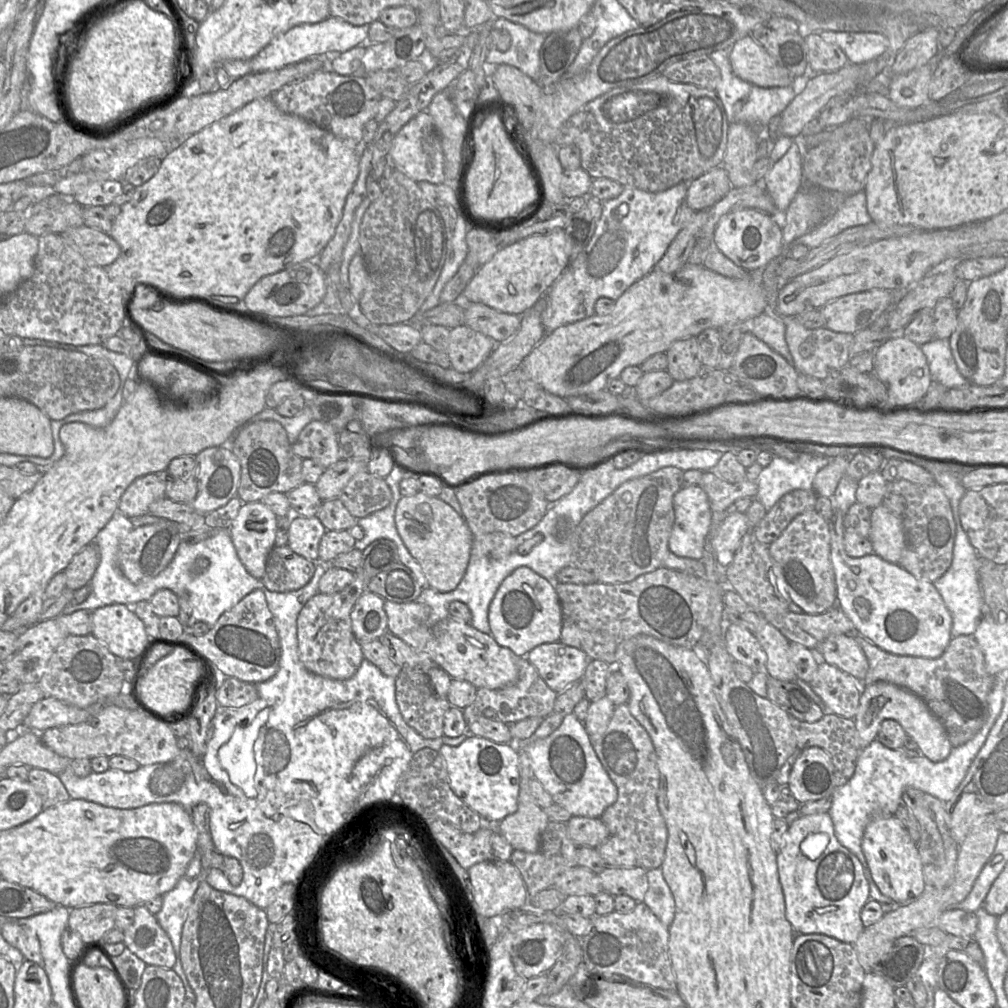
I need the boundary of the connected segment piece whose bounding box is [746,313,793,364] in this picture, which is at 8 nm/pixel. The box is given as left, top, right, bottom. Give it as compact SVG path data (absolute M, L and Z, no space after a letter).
M762 313L746 323L746 331L766 343L773 351L793 364L792 355L785 341L785 324Z

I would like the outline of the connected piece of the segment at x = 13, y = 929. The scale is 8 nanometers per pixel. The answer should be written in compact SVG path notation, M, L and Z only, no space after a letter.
M4 922L1 934L10 945L22 953L25 960L43 966L39 940L33 930L17 922Z

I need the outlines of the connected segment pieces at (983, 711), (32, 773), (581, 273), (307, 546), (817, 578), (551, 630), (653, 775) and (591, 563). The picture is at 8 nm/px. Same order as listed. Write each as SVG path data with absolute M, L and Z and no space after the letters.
M973 634L952 638L938 658L892 654L861 635L853 638L868 660L868 671L862 680L864 685L884 681L919 696L943 724L953 747L965 744L982 728L989 714L988 695L993 687L994 676L987 672L984 654Z
M30 768L28 782L42 799L42 808L46 810L59 803L64 803L70 796L58 776L39 768Z
M679 183L665 191L651 193L637 188L624 187L618 197L602 201L602 214L590 242L569 263L544 295L547 297L547 307L543 312L545 336L561 326L596 315L595 303L599 298L607 297L616 301L631 285L654 269L677 234L696 213L686 204L687 188L688 183Z
M291 516L287 546L309 561L318 560L318 548L326 529L317 516Z
M815 510L797 515L769 545L774 573L780 591L804 613L822 614L837 605L837 588L831 562L831 535L827 520Z
M528 567L517 568L499 586L489 606L488 621L496 642L519 657L541 644L559 642L562 608L554 584Z
M627 704L618 705L604 732L590 736L591 745L608 776L615 784L618 797L615 803L607 807L600 816L610 835L627 841L637 854L638 865L646 870L659 868L665 857L667 845L667 826L658 807L657 793L660 773L657 767L653 743L644 727L632 716Z
M664 467L651 474L629 480L620 485L611 495L605 498L583 517L582 521L575 530L575 546L572 553L572 563L569 566L576 566L580 569L591 572L595 576L596 582L604 584L621 584L631 582L643 574L653 572L656 569L663 567L663 561L669 551L668 541L675 522L675 512L673 506L674 495L681 489L683 473L684 471L677 467Z

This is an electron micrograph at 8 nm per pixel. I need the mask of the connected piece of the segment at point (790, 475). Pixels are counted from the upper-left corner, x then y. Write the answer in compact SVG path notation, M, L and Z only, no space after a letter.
M799 453L795 461L774 457L757 479L758 492L753 499L761 502L766 511L769 511L789 492L796 489L811 490L815 475L830 460L831 458L807 453Z

